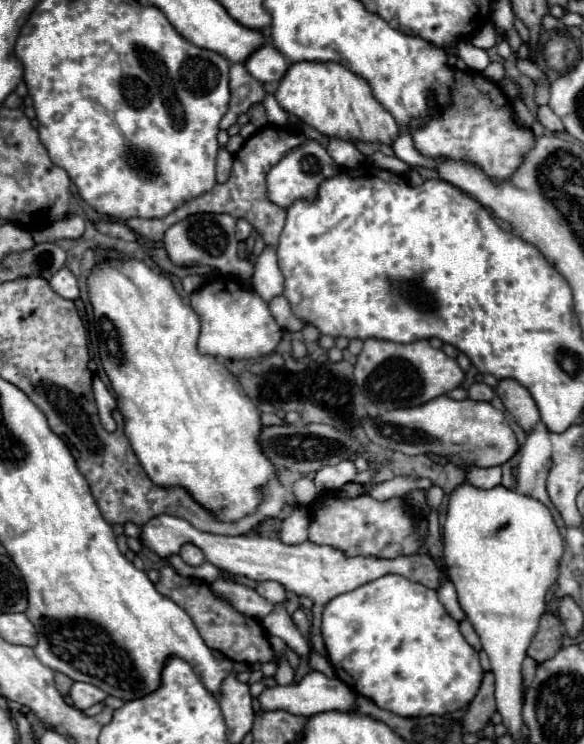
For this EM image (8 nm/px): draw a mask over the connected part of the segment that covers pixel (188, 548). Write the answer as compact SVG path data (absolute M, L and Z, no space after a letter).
M185 543L185 547L181 547L179 551L181 559L187 563L187 565L201 565L205 561L203 557L203 551L199 547L193 547L191 543Z

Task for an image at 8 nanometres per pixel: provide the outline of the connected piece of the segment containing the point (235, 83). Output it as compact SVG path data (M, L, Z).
M233 63L231 65L231 101L229 101L229 111L223 115L219 127L221 129L227 129L231 127L235 121L237 121L237 115L245 113L253 103L259 103L263 101L263 85L253 79L245 67L241 63Z

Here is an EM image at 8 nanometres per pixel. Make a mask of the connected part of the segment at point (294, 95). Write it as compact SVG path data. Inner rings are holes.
M335 61L293 63L289 71L281 77L275 99L289 115L299 117L303 123L315 127L319 133L329 137L335 135L345 141L363 139L389 145L399 131L395 119L373 97L369 83L361 75L349 71Z

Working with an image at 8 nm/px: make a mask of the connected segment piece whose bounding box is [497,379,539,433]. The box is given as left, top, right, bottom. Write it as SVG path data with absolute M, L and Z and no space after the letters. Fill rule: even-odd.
M505 379L497 387L497 395L501 397L507 411L515 417L515 423L525 433L535 429L535 425L539 423L539 411L537 411L537 405L535 405L533 397L529 395L529 391L525 387L521 387L513 379Z

